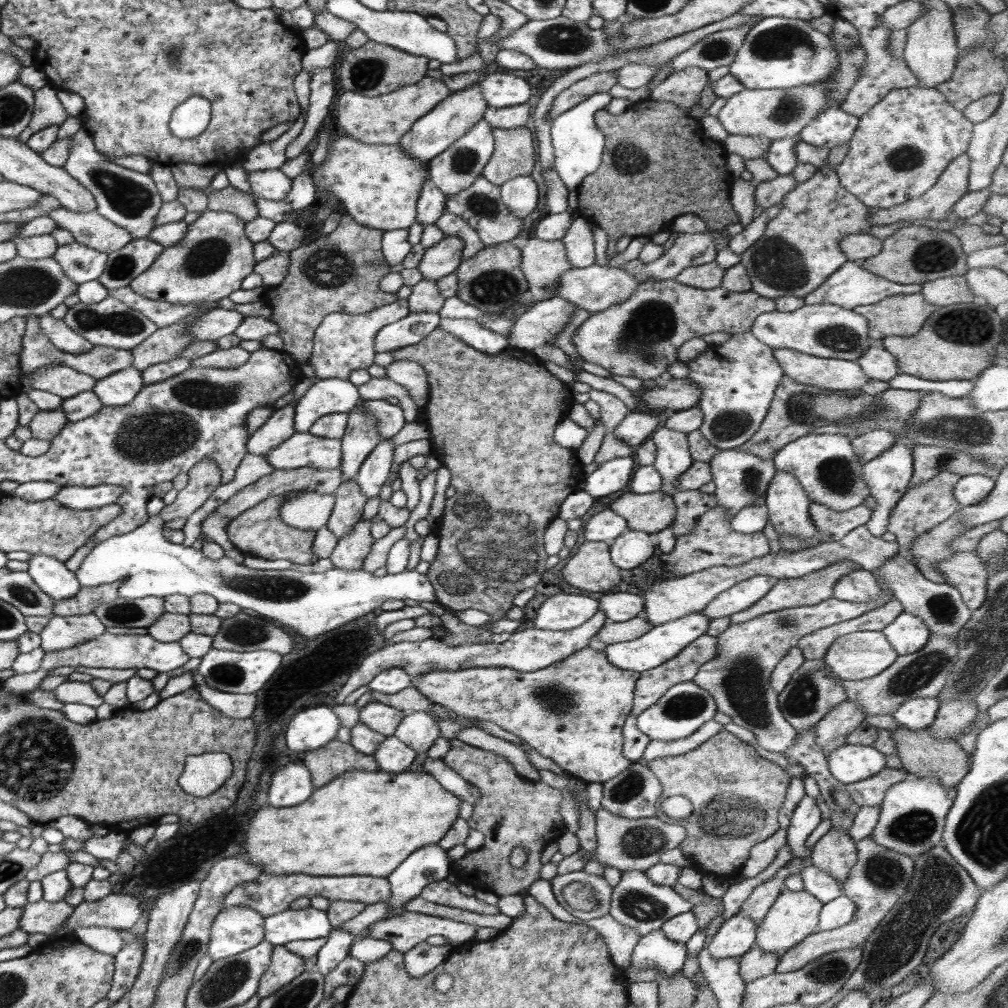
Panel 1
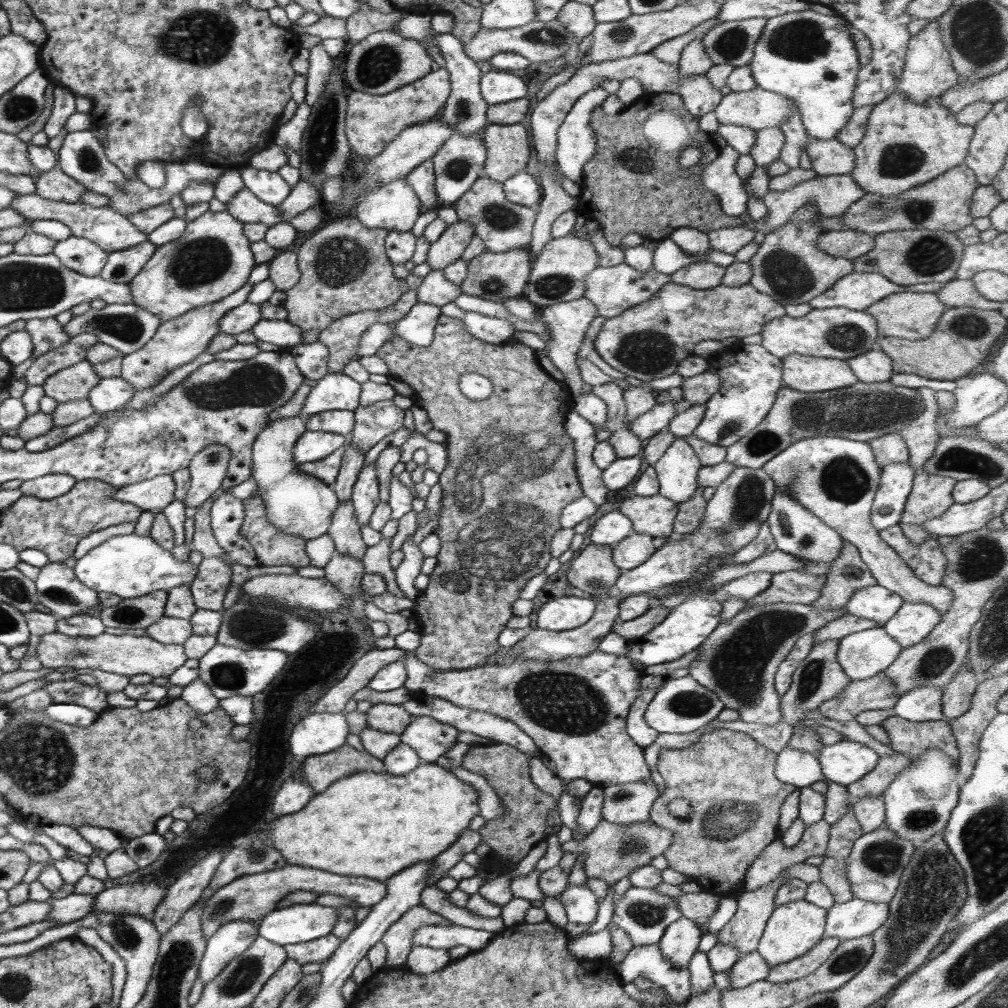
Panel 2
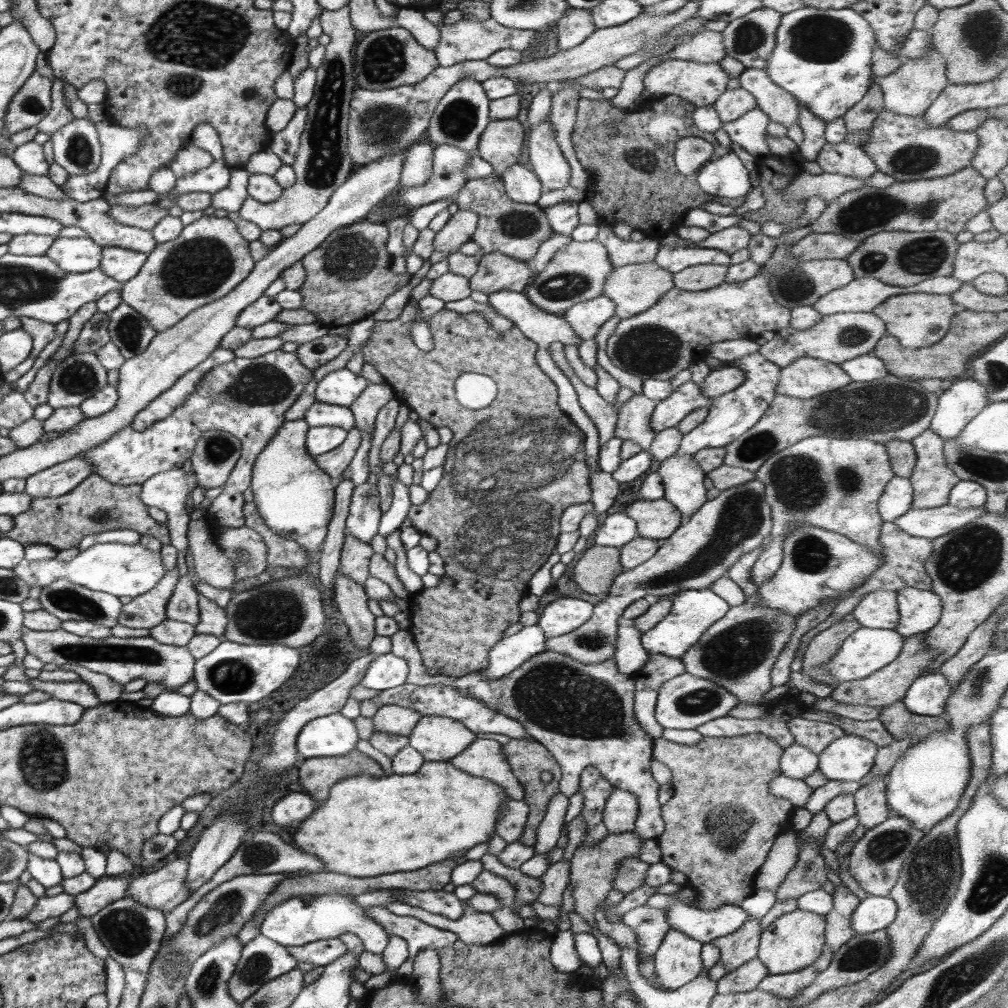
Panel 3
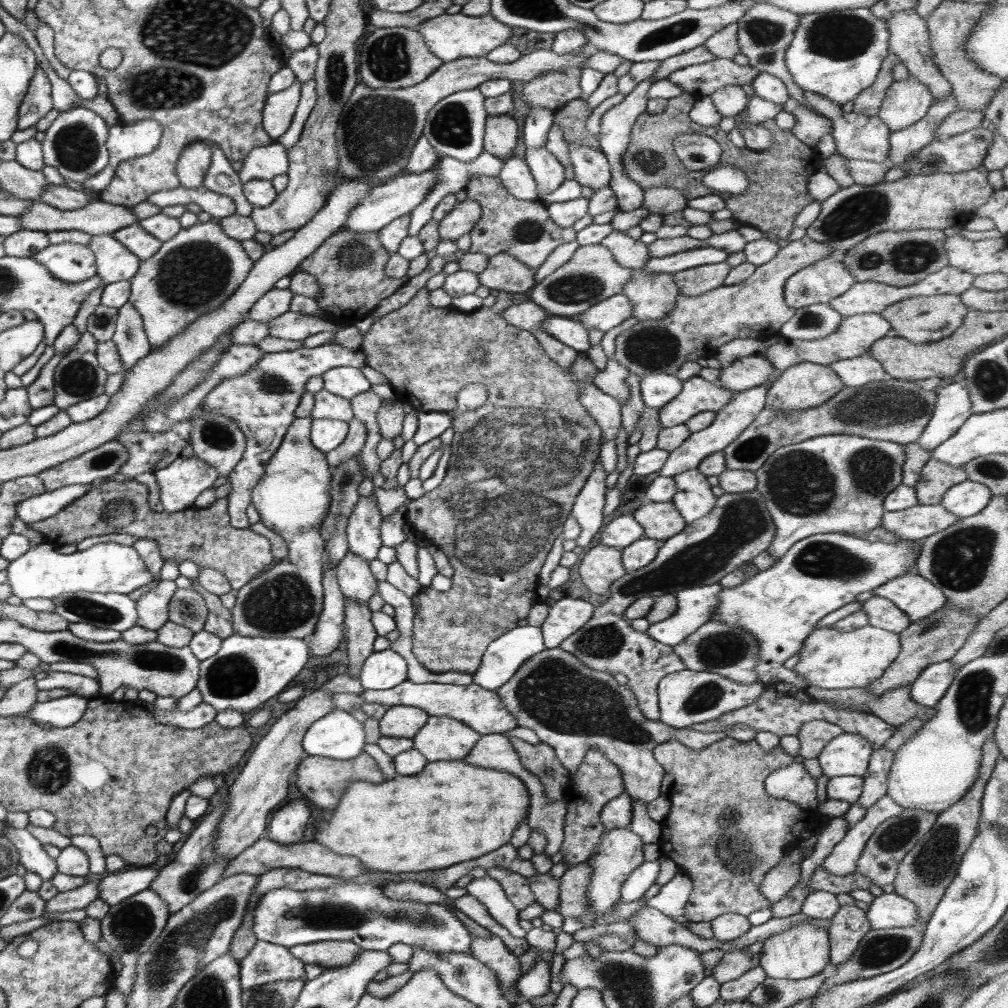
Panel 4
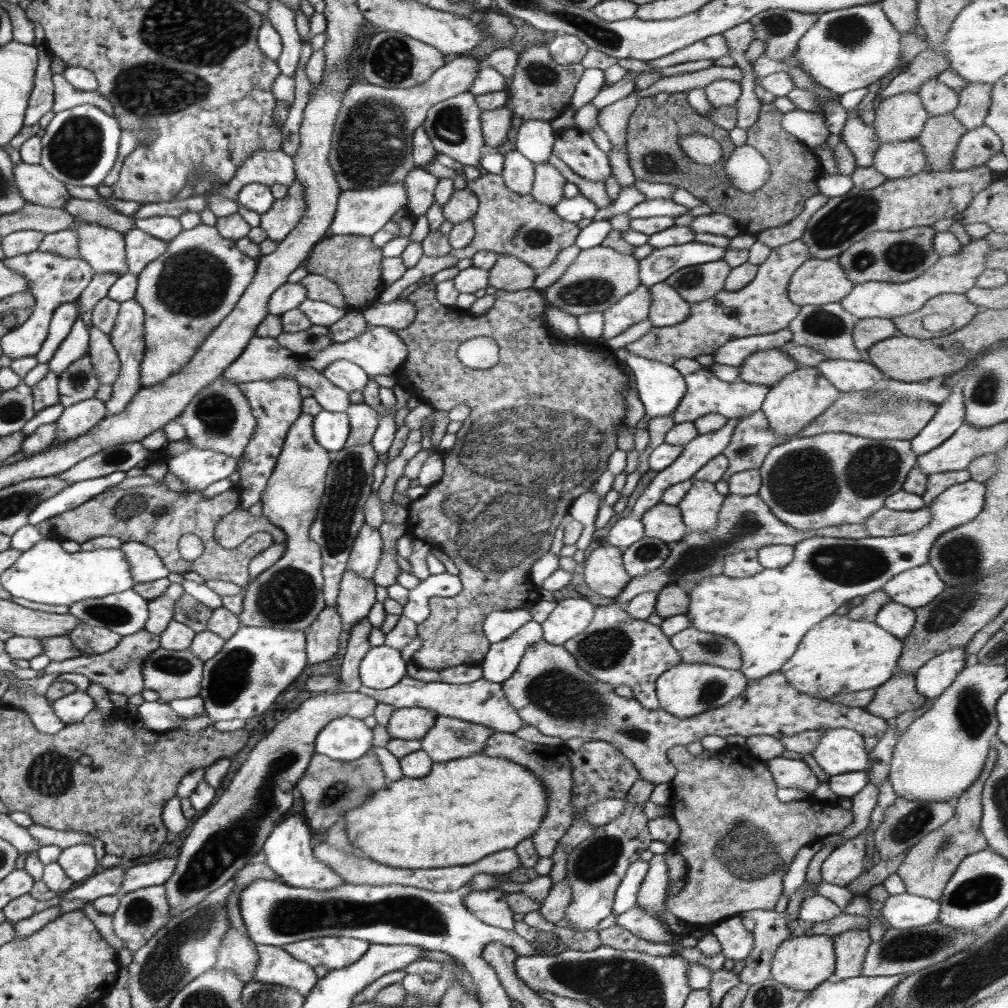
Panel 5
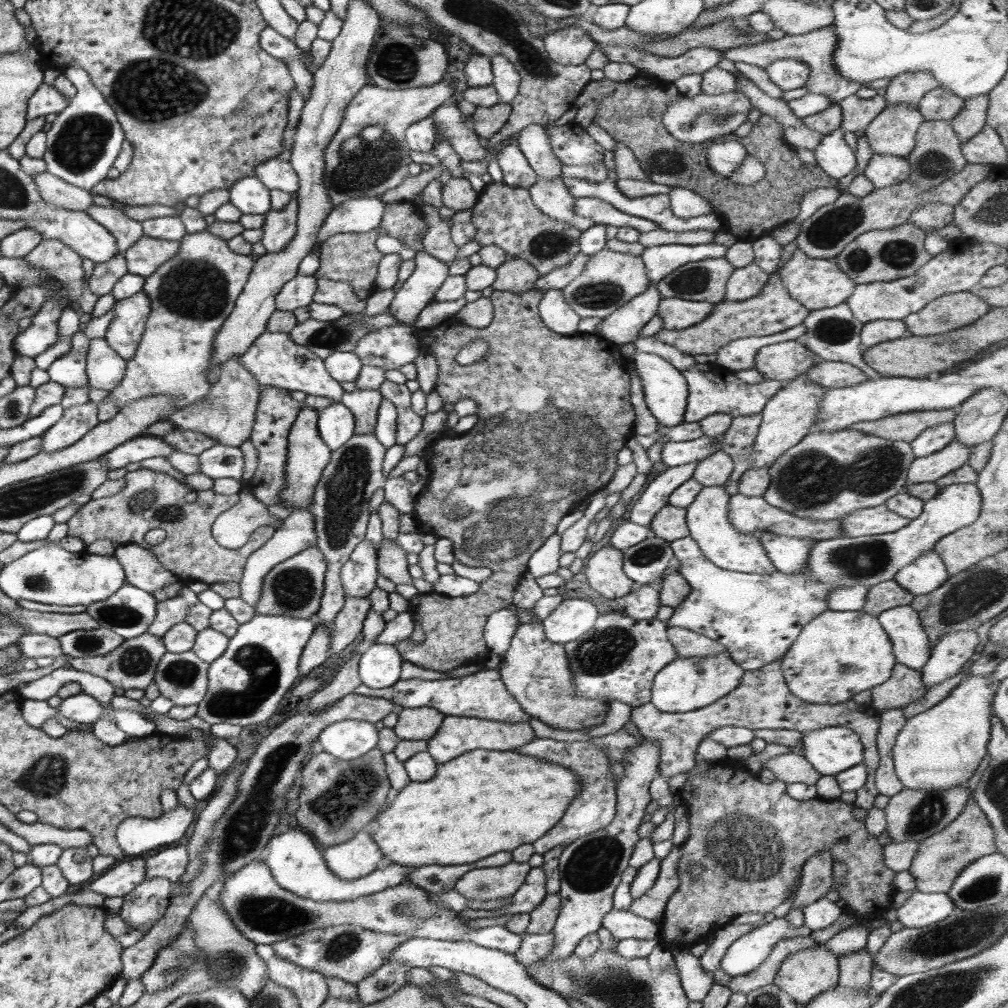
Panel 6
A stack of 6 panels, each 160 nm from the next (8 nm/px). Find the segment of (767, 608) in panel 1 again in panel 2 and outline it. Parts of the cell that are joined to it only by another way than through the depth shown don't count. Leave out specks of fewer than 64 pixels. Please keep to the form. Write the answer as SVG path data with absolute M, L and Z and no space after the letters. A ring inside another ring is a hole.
M804 571L778 572L772 575L766 590L747 601L746 608L752 607L752 604L780 602L810 605L820 597L825 582L825 576L814 576Z

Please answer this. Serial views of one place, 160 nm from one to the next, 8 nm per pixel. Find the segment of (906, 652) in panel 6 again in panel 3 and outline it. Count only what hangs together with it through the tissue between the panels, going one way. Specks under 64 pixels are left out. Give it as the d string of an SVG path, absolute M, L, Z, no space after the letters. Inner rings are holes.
M875 590L861 598L851 613L866 629L895 630L900 615L895 591Z

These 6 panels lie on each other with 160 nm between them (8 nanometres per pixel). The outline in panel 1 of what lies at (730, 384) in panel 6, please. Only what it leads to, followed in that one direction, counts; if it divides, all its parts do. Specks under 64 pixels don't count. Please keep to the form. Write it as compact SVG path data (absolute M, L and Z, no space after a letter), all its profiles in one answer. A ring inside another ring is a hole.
M644 410L640 412L630 411L613 428L614 434L618 440L625 442L628 446L636 448L640 446L651 434L658 428L658 417L654 417Z

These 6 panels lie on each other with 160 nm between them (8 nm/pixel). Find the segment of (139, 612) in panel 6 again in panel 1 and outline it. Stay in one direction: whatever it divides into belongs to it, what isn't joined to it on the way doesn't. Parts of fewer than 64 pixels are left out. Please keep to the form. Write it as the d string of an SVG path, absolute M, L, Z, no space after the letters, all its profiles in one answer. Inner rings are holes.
M33 554L28 562L32 580L54 600L54 604L72 598L81 587L74 572L55 558Z

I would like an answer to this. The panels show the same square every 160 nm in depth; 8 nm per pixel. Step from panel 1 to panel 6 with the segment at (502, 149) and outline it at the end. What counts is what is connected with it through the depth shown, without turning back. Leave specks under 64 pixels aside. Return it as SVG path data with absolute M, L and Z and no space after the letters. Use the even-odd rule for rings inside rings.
M498 103L494 106L478 106L471 115L473 120L472 130L485 142L498 133L509 120L511 103Z

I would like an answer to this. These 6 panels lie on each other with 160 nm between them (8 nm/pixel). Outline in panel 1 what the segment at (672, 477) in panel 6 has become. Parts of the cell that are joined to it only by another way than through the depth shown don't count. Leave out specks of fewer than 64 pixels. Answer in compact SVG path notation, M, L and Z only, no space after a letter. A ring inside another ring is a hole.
M751 332L731 334L729 340L710 346L700 356L687 361L687 377L701 390L698 407L703 412L702 436L719 449L739 448L760 428L775 396L775 390L784 376L782 367L774 358L773 348L760 342Z

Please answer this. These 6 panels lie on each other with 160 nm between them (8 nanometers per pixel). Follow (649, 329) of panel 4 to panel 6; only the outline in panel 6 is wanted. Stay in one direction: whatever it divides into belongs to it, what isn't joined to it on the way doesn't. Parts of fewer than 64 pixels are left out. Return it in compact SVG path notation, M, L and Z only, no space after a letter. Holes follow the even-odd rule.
M794 241L782 247L780 266L776 268L775 272L769 274L769 281L763 286L761 293L755 297L743 301L725 298L717 302L712 312L694 326L682 330L666 330L662 327L653 338L675 346L684 354L696 356L697 354L714 354L717 349L732 342L732 340L748 338L749 336L768 336L798 326L808 316L809 310L789 295L779 275L784 263L788 262L796 249L797 246Z

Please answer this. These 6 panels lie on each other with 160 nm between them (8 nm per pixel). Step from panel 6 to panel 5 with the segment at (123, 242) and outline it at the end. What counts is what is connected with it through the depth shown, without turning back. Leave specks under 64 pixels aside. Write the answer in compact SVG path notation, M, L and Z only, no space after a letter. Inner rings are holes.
M72 197L66 202L65 209L66 212L77 216L82 221L114 229L123 236L135 227L133 217L109 210L104 204L94 200L80 200L80 198Z

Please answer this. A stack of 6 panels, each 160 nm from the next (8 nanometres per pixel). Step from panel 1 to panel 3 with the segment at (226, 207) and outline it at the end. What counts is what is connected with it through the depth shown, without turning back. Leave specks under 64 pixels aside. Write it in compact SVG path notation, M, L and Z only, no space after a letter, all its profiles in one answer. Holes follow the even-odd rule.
M349 5L336 10L323 10L320 16L323 34L329 36L325 55L316 69L317 79L312 100L305 106L308 120L302 132L302 140L291 168L296 177L292 187L282 190L282 196L274 203L262 204L254 198L246 198L235 217L256 224L262 230L280 230L291 224L304 224L326 207L340 182L348 178L354 166L348 155L347 123L353 90L357 88L354 77L352 48L356 44L356 29L352 26Z

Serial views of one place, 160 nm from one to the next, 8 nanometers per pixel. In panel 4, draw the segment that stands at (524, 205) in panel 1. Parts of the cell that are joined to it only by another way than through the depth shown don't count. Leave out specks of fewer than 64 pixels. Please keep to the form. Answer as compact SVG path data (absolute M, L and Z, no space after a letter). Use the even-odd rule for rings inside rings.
M512 156L504 161L499 177L506 191L512 194L513 198L528 201L540 200L536 182L524 160Z

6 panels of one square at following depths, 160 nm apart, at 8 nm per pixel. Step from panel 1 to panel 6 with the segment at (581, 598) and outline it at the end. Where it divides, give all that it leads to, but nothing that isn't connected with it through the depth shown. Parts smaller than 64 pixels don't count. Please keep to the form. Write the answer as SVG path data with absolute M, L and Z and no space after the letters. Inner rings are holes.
M564 599L552 614L543 620L545 638L565 646L591 630L599 614L595 604L588 600Z

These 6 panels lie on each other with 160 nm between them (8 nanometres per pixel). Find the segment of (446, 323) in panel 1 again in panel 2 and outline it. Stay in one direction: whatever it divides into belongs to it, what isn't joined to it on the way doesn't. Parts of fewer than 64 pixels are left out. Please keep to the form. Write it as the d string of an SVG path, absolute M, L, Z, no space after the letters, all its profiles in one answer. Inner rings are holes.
M453 302L441 306L441 314L461 320L466 330L482 342L503 344L512 341L515 326L509 320L484 316L479 312L466 312Z

